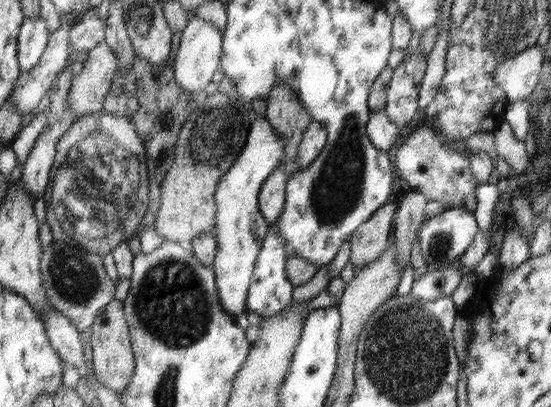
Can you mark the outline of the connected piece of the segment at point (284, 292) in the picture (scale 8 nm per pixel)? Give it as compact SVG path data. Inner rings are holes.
M276 222L269 224L266 232L266 249L262 249L262 257L258 257L258 273L253 273L254 285L250 285L250 305L248 309L261 317L272 316L289 307L295 285L286 277L286 238L280 234Z

